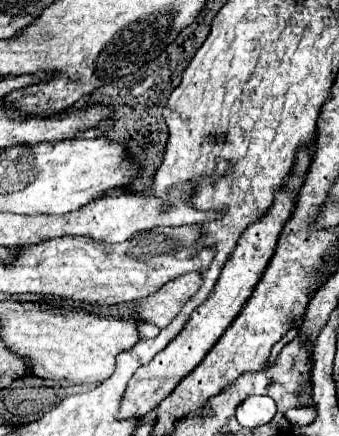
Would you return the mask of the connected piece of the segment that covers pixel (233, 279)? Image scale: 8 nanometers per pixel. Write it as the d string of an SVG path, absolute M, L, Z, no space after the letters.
M313 148L309 152L305 152L305 150L299 152L297 164L295 164L295 176L291 176L291 180L287 182L287 188L283 188L283 192L277 192L275 204L271 206L271 210L261 220L251 224L247 228L247 232L243 232L237 248L233 250L231 258L227 260L221 276L219 276L219 284L211 292L211 300L201 304L191 314L183 332L163 352L159 352L149 364L139 368L135 372L135 376L129 380L125 398L121 402L121 412L119 412L121 418L143 418L151 410L155 410L155 406L175 388L175 384L179 384L179 380L183 376L187 376L203 360L203 356L213 348L215 340L219 340L219 336L229 328L231 320L235 320L235 316L239 314L239 308L243 308L243 304L249 300L255 284L263 276L267 260L273 256L273 250L275 250L277 238L283 230L283 224L287 222L287 218L291 216L291 212L295 208L295 196L305 180L305 172L309 168L311 156L313 156Z

